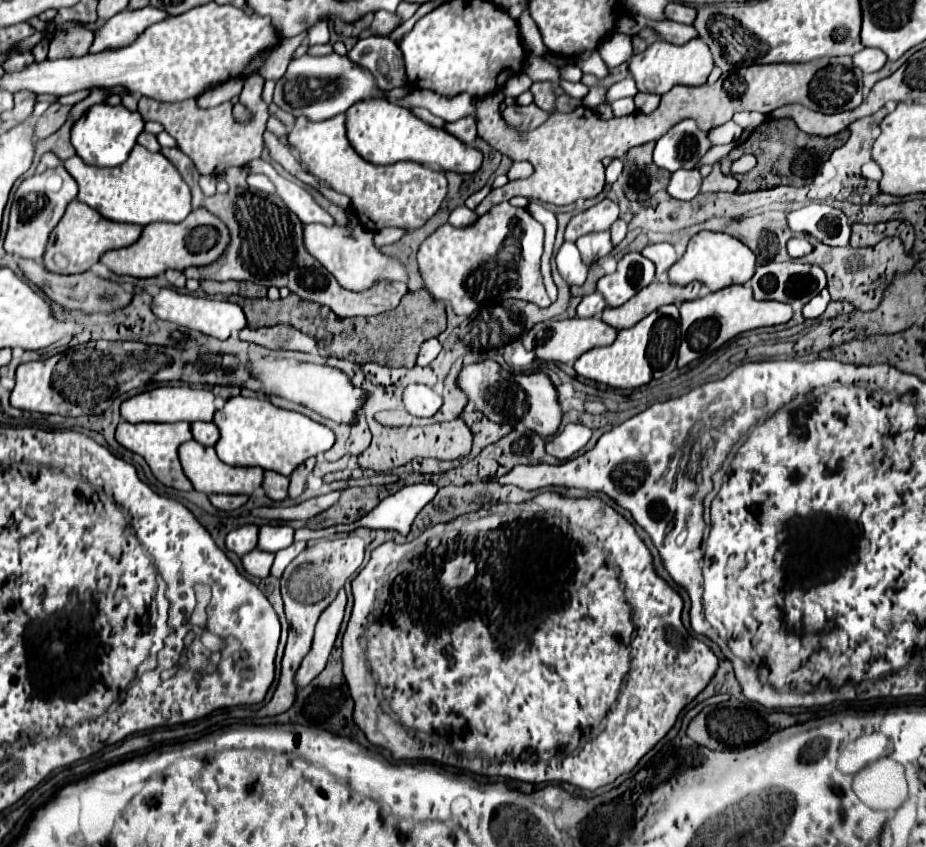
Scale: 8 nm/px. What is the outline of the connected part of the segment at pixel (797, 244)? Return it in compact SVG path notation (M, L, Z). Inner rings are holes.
M792 237L792 239L788 241L788 253L790 253L792 257L804 257L804 255L808 255L810 251L812 251L810 241L806 241L806 239L802 239L802 237Z

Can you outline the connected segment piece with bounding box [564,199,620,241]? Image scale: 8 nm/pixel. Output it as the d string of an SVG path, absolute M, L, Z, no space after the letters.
M602 199L594 207L578 213L572 217L572 221L566 227L566 241L576 241L578 237L592 233L592 231L604 231L610 229L612 223L620 217L618 203L610 199Z

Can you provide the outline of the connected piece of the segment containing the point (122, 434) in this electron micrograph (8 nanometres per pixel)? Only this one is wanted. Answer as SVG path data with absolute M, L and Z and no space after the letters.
M122 421L116 429L116 441L126 447L132 453L138 453L146 459L146 463L150 465L154 477L166 485L166 487L174 487L180 491L192 491L192 483L190 479L184 475L180 459L178 459L178 447L184 441L192 439L192 431L190 431L190 423L128 423Z

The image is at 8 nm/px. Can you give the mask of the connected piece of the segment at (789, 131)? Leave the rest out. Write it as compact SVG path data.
M768 119L762 125L758 125L758 129L748 137L746 143L734 147L722 159L722 173L730 175L730 165L742 155L752 153L758 159L758 163L752 171L738 175L738 183L740 183L738 191L758 191L762 187L778 187L778 185L806 185L814 179L818 167L828 161L830 153L838 149L848 135L850 131L844 129L834 137L814 137L814 135L802 133L792 119Z

